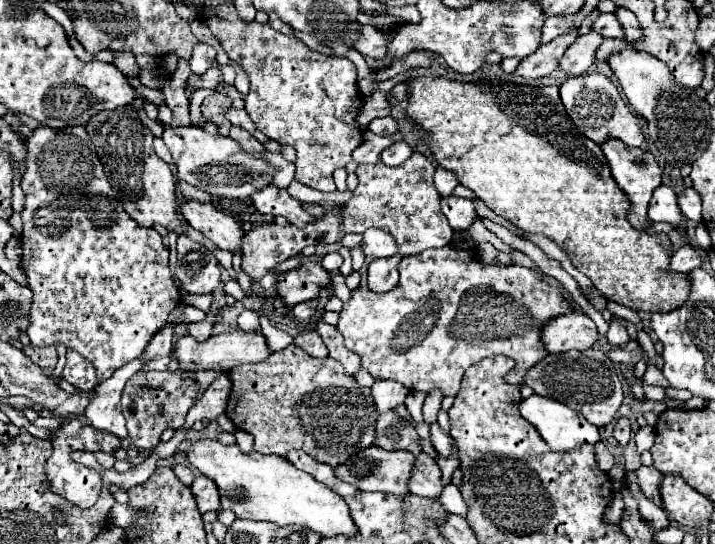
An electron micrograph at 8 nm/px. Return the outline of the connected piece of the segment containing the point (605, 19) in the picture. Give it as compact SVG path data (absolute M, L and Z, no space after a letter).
M612 13L598 15L598 19L594 19L594 23L592 23L590 29L596 31L596 33L600 33L602 37L624 37L624 33L620 29L620 23L616 21L616 17Z

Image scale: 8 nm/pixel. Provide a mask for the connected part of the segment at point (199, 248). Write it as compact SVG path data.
M178 237L176 277L188 293L212 293L220 285L220 263L214 253L188 237Z

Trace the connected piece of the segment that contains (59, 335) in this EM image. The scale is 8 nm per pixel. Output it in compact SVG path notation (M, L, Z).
M40 125L32 131L32 135L24 141L26 145L26 171L22 177L22 191L26 195L24 209L22 209L22 221L24 221L24 231L22 231L22 269L28 279L28 287L34 293L32 309L30 309L30 327L26 329L32 345L36 347L48 347L48 345L64 345L68 351L80 353L88 363L94 365L98 373L98 381L108 379L118 367L124 363L136 359L140 351L144 351L146 343L154 337L154 333L168 321L168 313L180 303L180 293L172 281L170 269L168 269L168 249L162 243L162 237L156 233L156 229L144 229L136 227L128 215L124 215L124 209L120 203L116 203L116 197L112 193L112 187L104 175L104 167L96 155L96 149L92 147L90 135L86 133L84 127L64 127L64 129L50 129L46 125Z

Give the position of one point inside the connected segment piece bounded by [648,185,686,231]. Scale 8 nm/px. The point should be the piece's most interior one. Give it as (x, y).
(663, 207)

